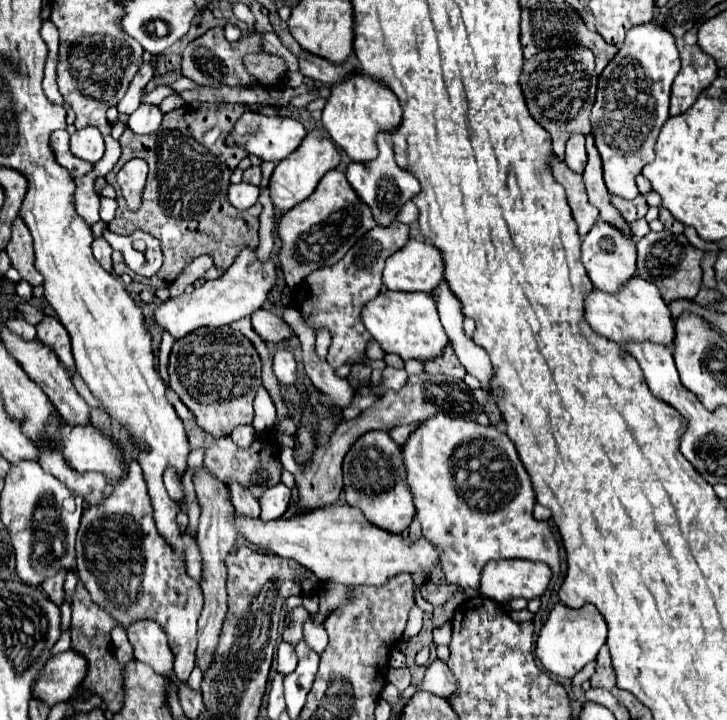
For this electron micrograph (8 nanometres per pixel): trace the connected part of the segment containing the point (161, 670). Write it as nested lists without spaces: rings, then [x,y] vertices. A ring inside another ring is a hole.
[[[153,620],[133,622],[125,628],[131,646],[135,648],[135,660],[145,662],[157,674],[169,676],[173,672],[173,654],[167,644],[163,628]]]

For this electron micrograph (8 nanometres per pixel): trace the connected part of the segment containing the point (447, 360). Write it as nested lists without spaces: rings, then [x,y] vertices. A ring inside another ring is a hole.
[[[451,344],[445,348],[445,354],[441,358],[437,358],[437,362],[429,362],[429,366],[425,366],[425,372],[427,374],[445,374],[445,376],[457,378],[457,380],[465,378],[465,368],[461,366],[457,356],[453,354]]]

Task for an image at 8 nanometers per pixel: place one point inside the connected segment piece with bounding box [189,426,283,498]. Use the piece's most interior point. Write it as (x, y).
(258, 467)

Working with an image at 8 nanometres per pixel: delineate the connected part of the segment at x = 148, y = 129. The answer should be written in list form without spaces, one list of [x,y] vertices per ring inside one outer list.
[[[141,104],[127,120],[127,128],[135,134],[151,134],[155,130],[159,130],[163,120],[163,114],[159,110],[159,106],[149,106],[149,104]]]

